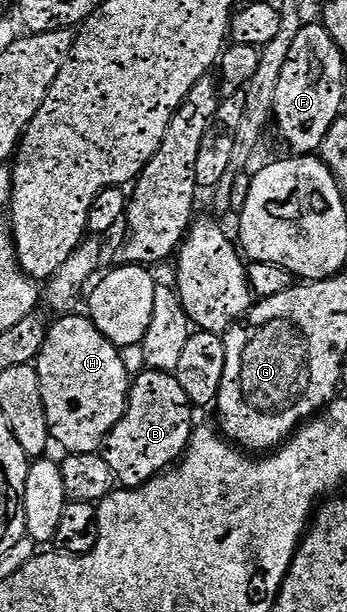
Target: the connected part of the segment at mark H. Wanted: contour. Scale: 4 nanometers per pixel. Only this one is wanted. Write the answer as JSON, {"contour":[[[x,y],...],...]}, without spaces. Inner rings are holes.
{"contour":[[[67,313],[59,319],[50,324],[47,328],[47,336],[45,337],[45,345],[41,349],[37,366],[39,369],[39,380],[41,381],[41,397],[45,401],[45,413],[49,421],[49,429],[51,430],[52,440],[56,444],[60,443],[64,448],[62,449],[67,453],[89,453],[90,451],[98,452],[102,448],[107,435],[115,428],[117,421],[121,421],[121,417],[127,408],[127,397],[131,394],[131,384],[133,382],[132,376],[127,376],[127,363],[123,360],[124,352],[111,343],[101,333],[101,329],[97,329],[97,325],[86,314],[75,315],[76,313]]]}

